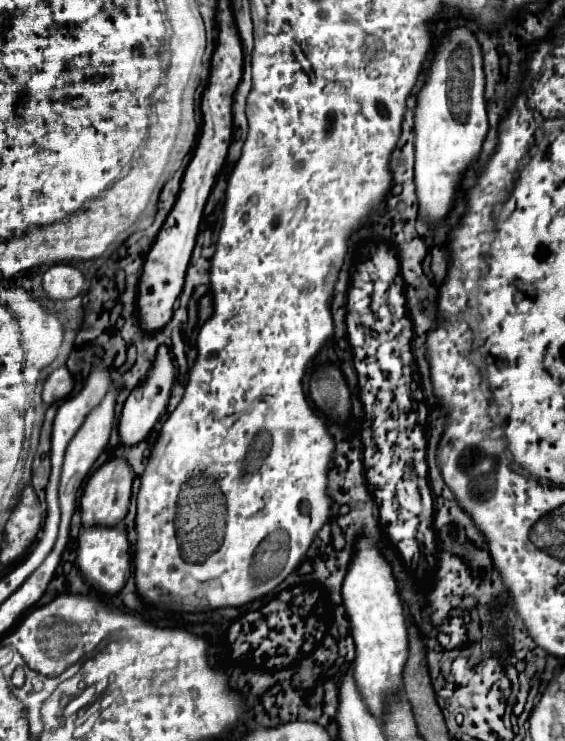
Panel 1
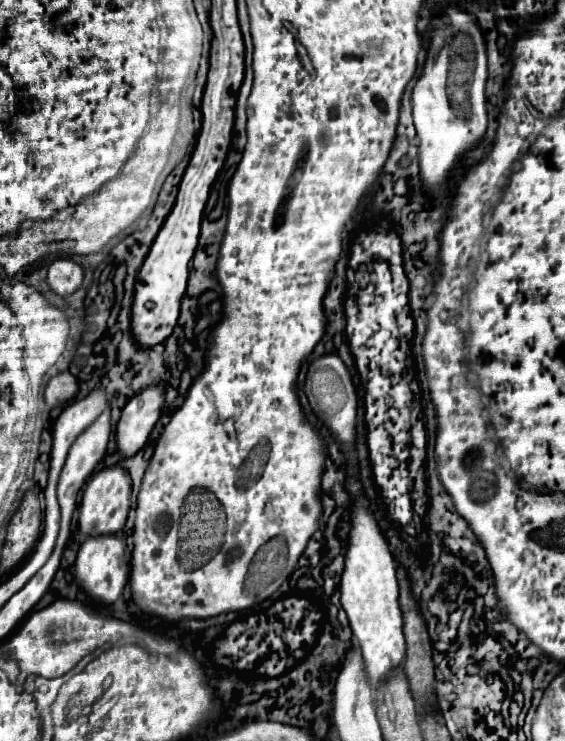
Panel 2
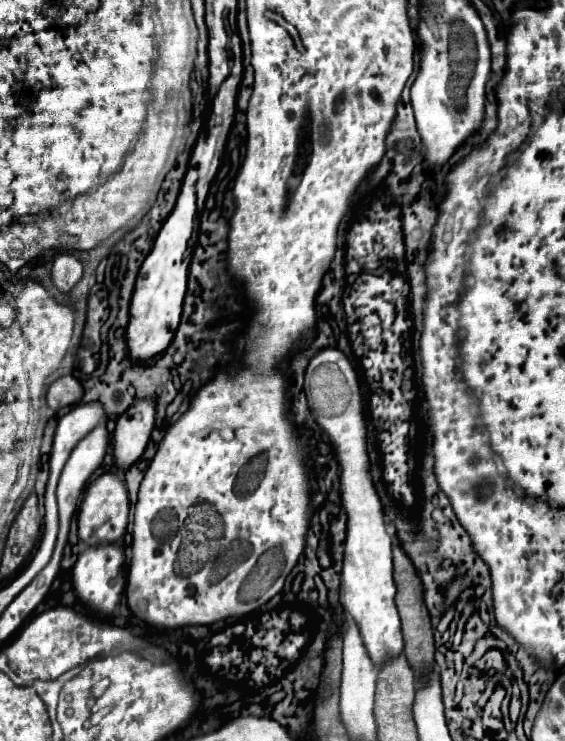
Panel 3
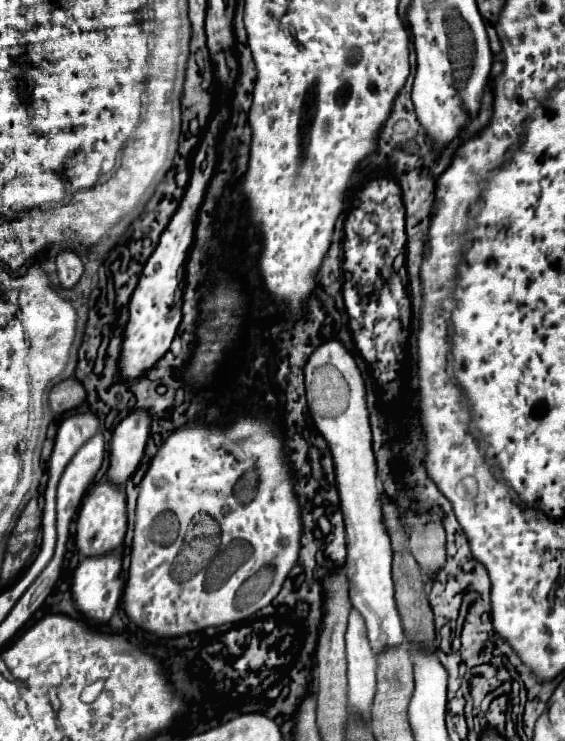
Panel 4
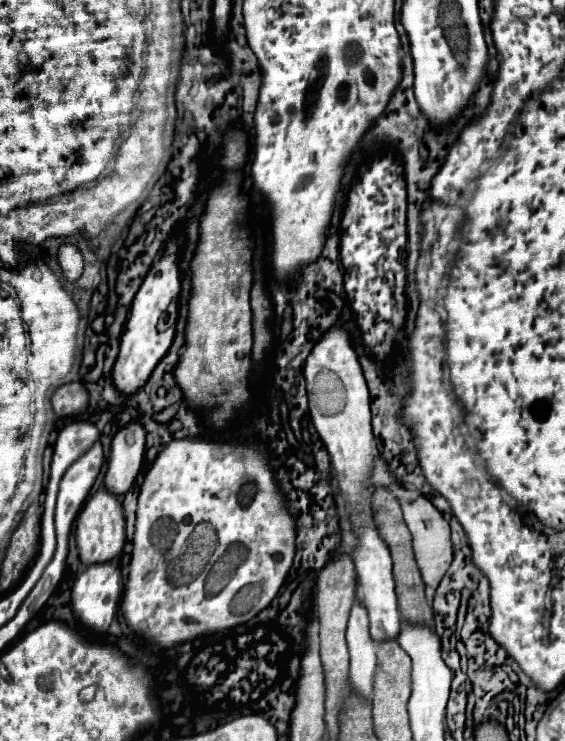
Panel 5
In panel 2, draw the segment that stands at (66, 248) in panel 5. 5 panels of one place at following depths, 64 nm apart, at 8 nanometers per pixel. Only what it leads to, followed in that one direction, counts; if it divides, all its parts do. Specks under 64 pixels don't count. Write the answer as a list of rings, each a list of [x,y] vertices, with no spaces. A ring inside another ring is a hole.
[[[56,260],[50,268],[48,268],[48,286],[52,288],[54,294],[58,296],[70,296],[78,290],[78,286],[82,284],[82,268],[72,262],[72,260]]]

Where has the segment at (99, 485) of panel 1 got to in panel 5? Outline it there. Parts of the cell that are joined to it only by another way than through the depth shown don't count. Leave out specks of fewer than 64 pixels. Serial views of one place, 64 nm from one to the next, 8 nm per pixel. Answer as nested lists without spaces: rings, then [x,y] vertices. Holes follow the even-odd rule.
[[[104,486],[98,488],[84,504],[78,520],[76,520],[76,546],[80,552],[80,560],[84,566],[96,562],[108,562],[122,552],[126,538],[126,520],[122,500],[116,494],[108,492]]]

